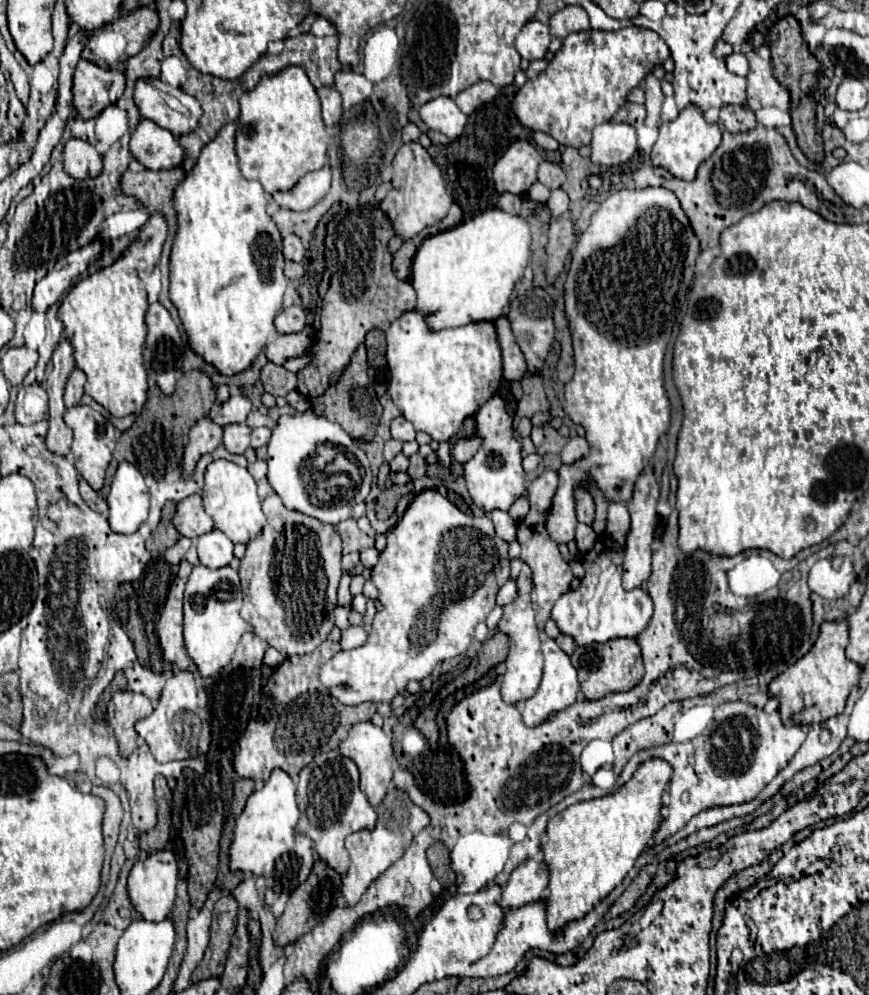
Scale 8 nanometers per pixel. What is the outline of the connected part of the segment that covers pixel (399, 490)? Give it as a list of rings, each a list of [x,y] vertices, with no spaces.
[[[408,483],[408,485],[392,485],[390,489],[382,491],[378,495],[378,499],[376,499],[376,517],[378,519],[388,519],[394,513],[400,497],[410,493],[410,491],[412,491],[412,483]]]

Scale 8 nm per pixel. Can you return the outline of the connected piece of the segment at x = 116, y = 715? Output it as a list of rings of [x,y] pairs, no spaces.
[[[116,691],[108,705],[108,725],[116,733],[120,757],[130,757],[138,747],[138,735],[134,731],[136,721],[152,715],[152,703],[148,697],[132,691]]]

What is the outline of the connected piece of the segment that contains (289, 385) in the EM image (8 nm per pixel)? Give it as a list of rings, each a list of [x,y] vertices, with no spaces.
[[[266,363],[266,367],[262,369],[262,385],[274,397],[286,397],[290,391],[298,387],[298,375],[274,363]]]

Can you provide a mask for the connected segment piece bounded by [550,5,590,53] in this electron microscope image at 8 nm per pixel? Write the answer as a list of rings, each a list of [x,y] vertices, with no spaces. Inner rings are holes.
[[[578,5],[564,7],[562,11],[554,13],[550,19],[550,33],[552,33],[550,51],[556,53],[562,47],[562,39],[566,39],[570,33],[588,31],[588,29],[590,29],[588,15],[582,7],[578,7]]]

